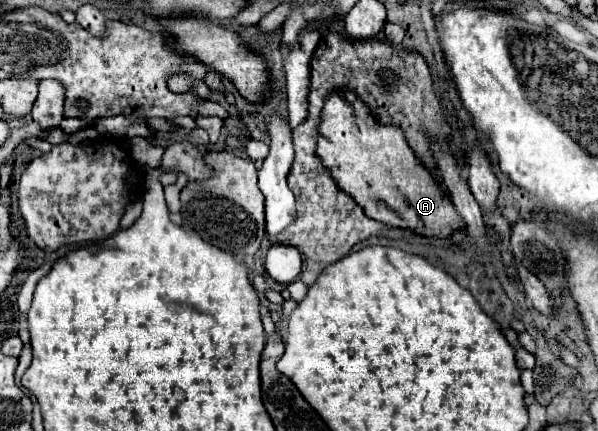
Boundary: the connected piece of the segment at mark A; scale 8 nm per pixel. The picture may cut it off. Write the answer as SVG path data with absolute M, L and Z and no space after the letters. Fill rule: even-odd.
M332 94L322 110L322 126L318 136L318 148L316 154L322 158L326 168L332 172L338 188L354 196L354 200L364 208L366 216L378 222L384 222L388 226L396 228L410 228L416 234L434 236L434 238L450 238L454 230L464 228L462 220L458 218L458 212L454 210L450 198L444 194L444 190L432 180L428 170L416 160L414 152L404 140L404 134L400 128L392 126L380 126L368 112L368 106L358 98L350 96L344 98L342 94Z

